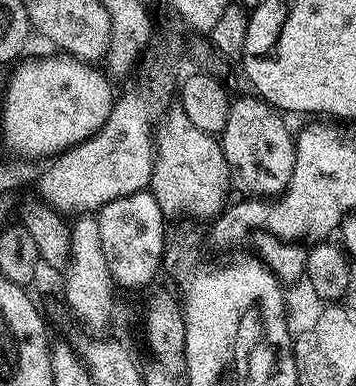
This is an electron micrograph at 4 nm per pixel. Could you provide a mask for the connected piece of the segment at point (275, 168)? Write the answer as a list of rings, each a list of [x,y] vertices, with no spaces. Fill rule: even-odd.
[[[257,94],[242,95],[233,100],[228,113],[228,125],[224,125],[220,142],[228,161],[230,177],[246,197],[277,196],[292,181],[296,165],[295,132],[285,123],[283,112],[272,107]]]

